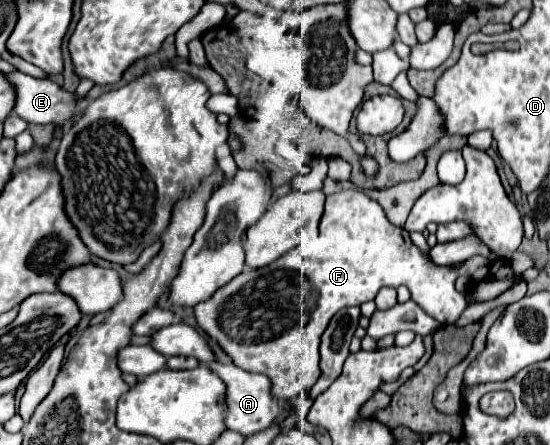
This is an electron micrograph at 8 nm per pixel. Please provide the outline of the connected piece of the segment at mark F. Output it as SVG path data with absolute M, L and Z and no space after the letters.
M349 189L327 195L325 211L319 223L319 243L309 261L299 265L299 269L273 269L273 265L255 271L245 269L237 279L231 281L231 285L221 287L209 301L197 305L195 315L197 325L231 357L237 367L267 375L271 381L271 395L279 403L285 403L311 389L321 375L319 339L339 309L375 299L381 287L397 289L399 285L405 285L411 291L411 299L427 315L437 319L441 325L455 325L467 307L465 297L455 289L455 279L461 275L469 281L483 281L489 275L489 259L475 255L455 267L439 267L417 245L413 245L403 227L389 223L383 207L377 201L369 199L359 189Z

